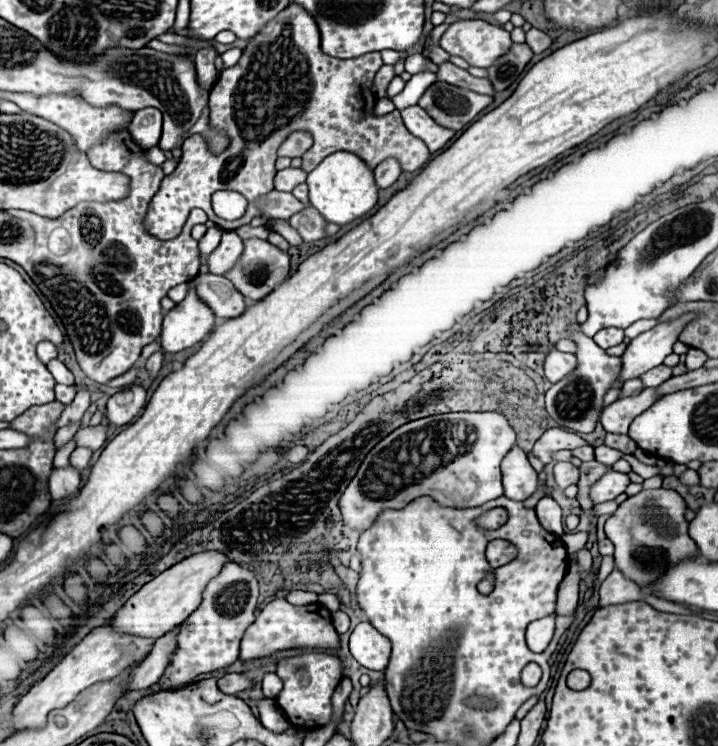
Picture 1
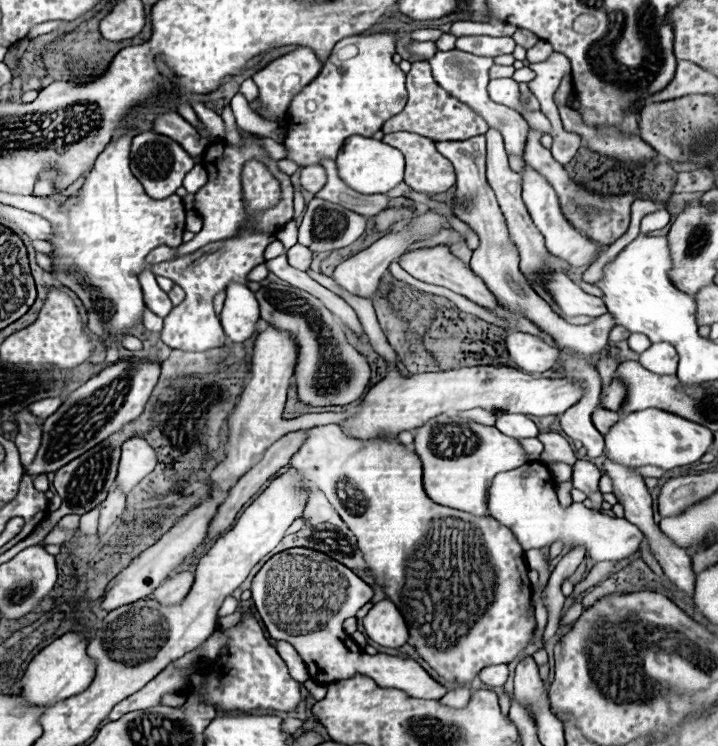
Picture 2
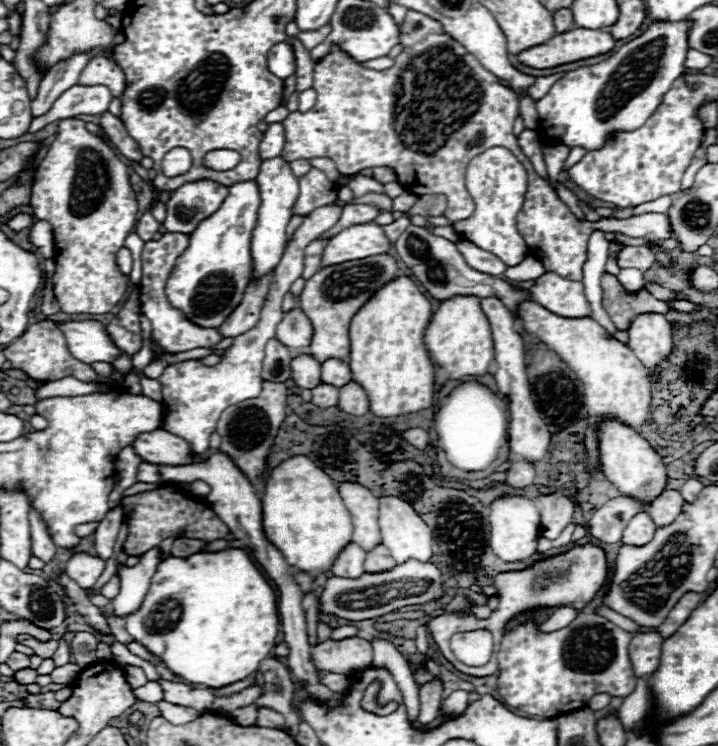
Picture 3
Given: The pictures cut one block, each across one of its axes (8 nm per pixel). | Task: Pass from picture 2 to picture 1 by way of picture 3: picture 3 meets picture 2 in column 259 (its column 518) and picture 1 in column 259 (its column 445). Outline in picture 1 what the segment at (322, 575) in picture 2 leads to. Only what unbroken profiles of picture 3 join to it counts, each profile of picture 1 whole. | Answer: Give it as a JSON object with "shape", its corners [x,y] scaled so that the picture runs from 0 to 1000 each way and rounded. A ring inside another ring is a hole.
{"shape":[[[396,802],[379,804],[345,839],[334,866],[334,885],[351,885],[362,879],[382,877],[384,871],[398,869],[418,869],[418,866],[446,866],[446,869],[468,869],[471,850],[462,839],[460,820],[448,810],[429,810],[429,812],[407,812]]]}

